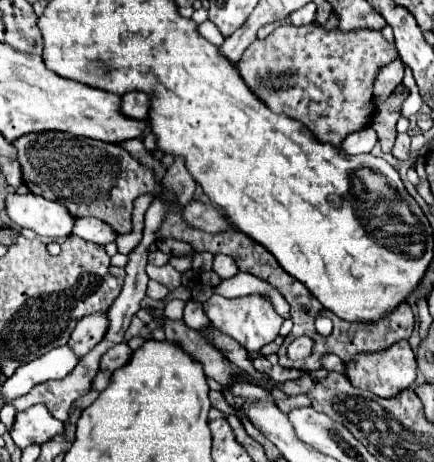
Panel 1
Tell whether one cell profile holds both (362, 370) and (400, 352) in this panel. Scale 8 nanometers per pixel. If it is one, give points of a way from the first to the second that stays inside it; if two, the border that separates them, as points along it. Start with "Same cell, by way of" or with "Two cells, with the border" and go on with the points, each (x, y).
Same cell, by way of (359, 367)

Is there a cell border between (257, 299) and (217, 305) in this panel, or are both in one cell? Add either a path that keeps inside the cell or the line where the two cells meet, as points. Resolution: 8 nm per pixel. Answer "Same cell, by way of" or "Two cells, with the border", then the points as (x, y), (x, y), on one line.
Same cell, by way of (223, 303)

